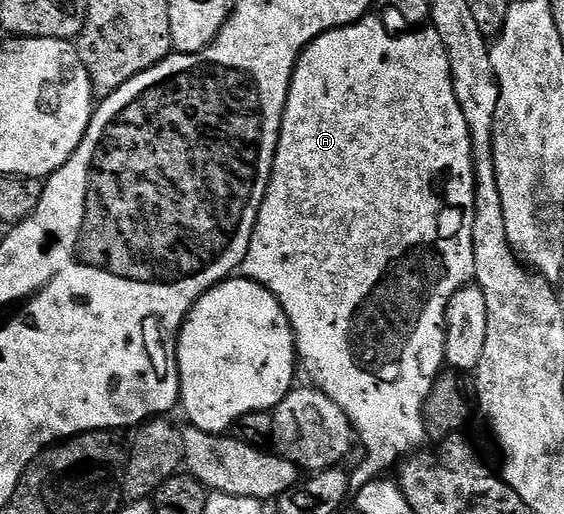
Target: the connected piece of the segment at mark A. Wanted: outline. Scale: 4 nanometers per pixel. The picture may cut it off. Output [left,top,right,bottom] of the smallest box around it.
[240,16,477,480]

